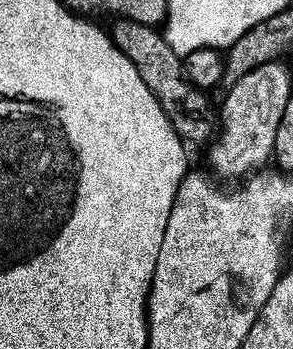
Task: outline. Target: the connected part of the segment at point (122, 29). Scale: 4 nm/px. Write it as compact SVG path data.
M123 18L117 19L115 23L110 28L112 43L118 50L122 50L122 54L126 54L126 58L130 58L130 62L134 62L134 70L142 74L142 82L146 82L150 94L154 94L162 106L172 129L189 145L207 145L214 136L214 112L208 109L208 100L204 97L207 95L185 78L182 57L170 50L163 35L153 25Z

